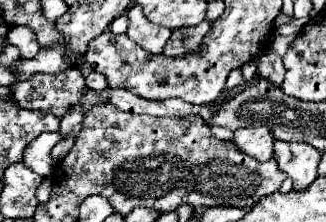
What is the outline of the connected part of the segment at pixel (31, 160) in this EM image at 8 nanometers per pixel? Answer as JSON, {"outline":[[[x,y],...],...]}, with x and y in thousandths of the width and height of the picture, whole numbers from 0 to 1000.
{"outline":[[[132,599],[120,626],[95,635],[77,671],[77,716],[71,734],[95,752],[107,779],[126,797],[150,797],[163,761],[163,716],[156,716],[156,671],[187,635],[181,599]]]}

